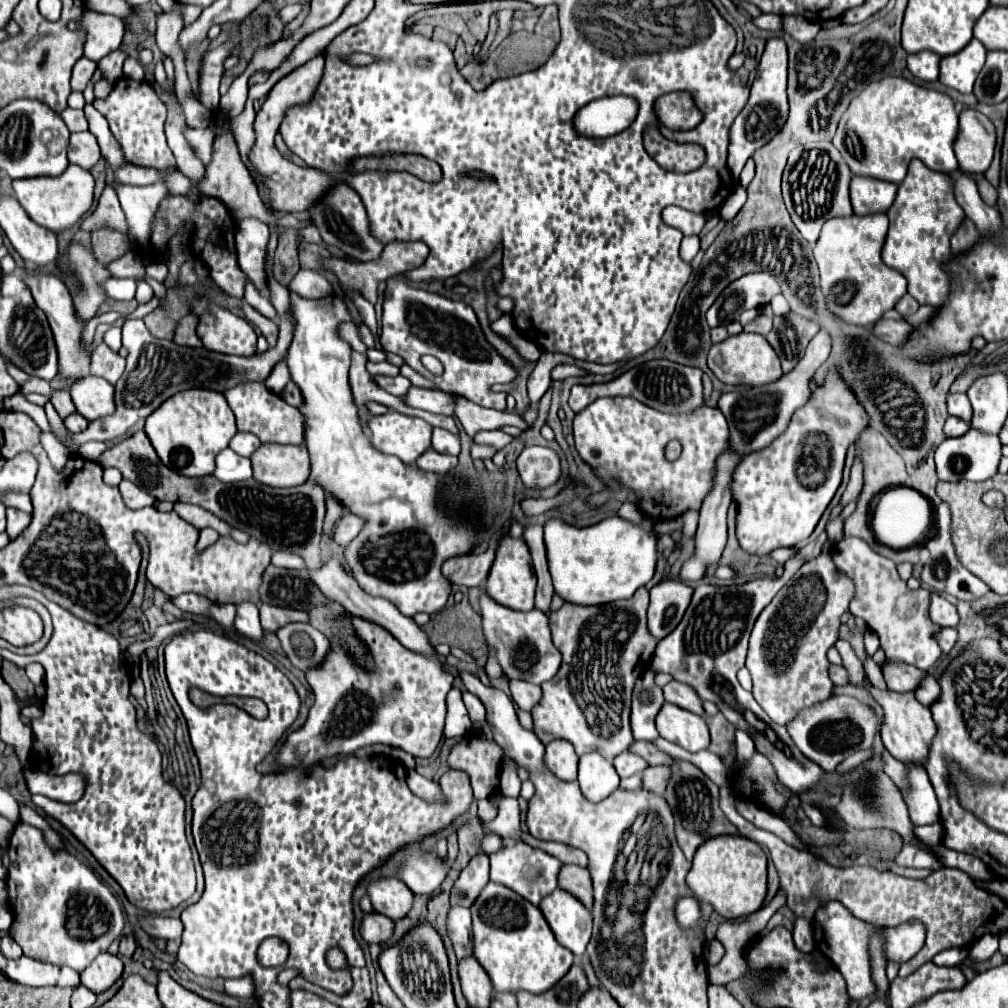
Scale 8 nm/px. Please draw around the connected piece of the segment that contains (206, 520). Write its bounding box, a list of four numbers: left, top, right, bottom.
[173,502,231,536]

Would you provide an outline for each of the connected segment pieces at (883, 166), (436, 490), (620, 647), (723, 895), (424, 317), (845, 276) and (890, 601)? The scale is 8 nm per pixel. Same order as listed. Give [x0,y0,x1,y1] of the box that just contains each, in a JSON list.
[[833,76,959,184],[287,294,485,614],[531,588,657,760],[687,836,767,918],[381,276,517,410],[813,214,907,326],[831,538,943,670]]

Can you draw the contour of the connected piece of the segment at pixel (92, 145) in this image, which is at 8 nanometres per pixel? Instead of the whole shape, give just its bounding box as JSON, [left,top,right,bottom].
[67,132,101,170]

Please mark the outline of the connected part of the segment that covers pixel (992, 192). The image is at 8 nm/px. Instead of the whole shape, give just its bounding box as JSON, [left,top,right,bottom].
[977,178,997,206]

